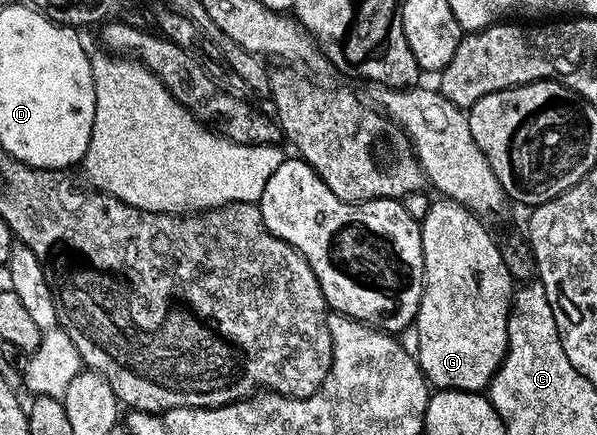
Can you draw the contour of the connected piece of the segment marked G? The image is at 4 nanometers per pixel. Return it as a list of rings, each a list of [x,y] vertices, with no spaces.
[[[438,199],[438,202],[426,213],[426,218],[421,218],[422,226],[422,250],[424,251],[424,283],[422,284],[422,298],[418,315],[414,319],[412,326],[413,332],[418,332],[418,349],[416,356],[418,365],[422,369],[422,375],[435,390],[440,389],[459,389],[465,393],[482,393],[489,386],[490,380],[496,375],[496,371],[506,358],[506,344],[508,343],[508,319],[510,318],[510,306],[514,300],[516,292],[516,282],[510,276],[508,267],[502,258],[502,250],[499,242],[494,242],[494,237],[481,225],[479,218],[470,210],[464,208],[460,203]]]

